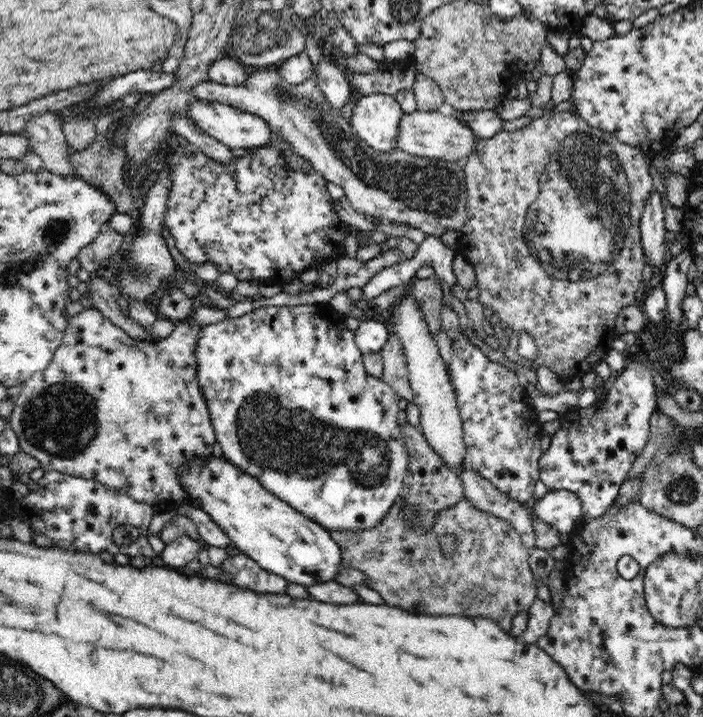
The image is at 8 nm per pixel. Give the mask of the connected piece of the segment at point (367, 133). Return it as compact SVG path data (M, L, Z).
M384 93L357 96L349 110L351 125L375 152L394 152L402 109L395 97Z

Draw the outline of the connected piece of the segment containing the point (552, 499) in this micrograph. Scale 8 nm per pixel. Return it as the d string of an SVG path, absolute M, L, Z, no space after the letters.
M549 490L529 506L534 518L553 526L561 533L570 533L580 518L586 516L579 496L567 490Z

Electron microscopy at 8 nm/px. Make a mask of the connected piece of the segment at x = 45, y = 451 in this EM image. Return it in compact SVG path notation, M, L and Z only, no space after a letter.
M87 304L80 313L69 318L62 342L56 349L52 360L44 370L36 371L30 376L14 402L8 427L16 433L20 450L37 458L44 471L58 471L101 482L107 487L124 491L136 502L144 502L150 506L162 506L162 508L179 506L187 502L188 493L184 491L178 474L182 466L188 466L188 462L210 458L216 441L211 416L197 379L195 344L200 331L201 327L194 322L177 322L171 334L160 339L160 342L140 342L140 339L134 342L126 331L112 323L94 306Z

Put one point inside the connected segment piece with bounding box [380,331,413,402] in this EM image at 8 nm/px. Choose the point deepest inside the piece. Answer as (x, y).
(395, 373)

